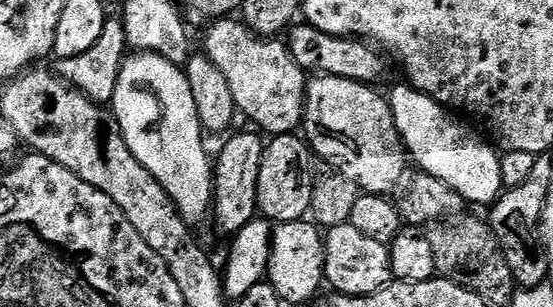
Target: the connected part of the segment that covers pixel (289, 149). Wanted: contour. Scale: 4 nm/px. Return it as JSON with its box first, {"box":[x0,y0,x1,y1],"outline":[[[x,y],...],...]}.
{"box":[258,134,314,224],"outline":[[[301,134],[275,135],[266,143],[264,157],[260,161],[260,181],[258,187],[258,206],[261,218],[271,224],[291,223],[297,219],[305,220],[311,214],[312,185],[314,184],[314,172],[312,163],[306,158],[311,158],[312,152],[309,143]]]}

